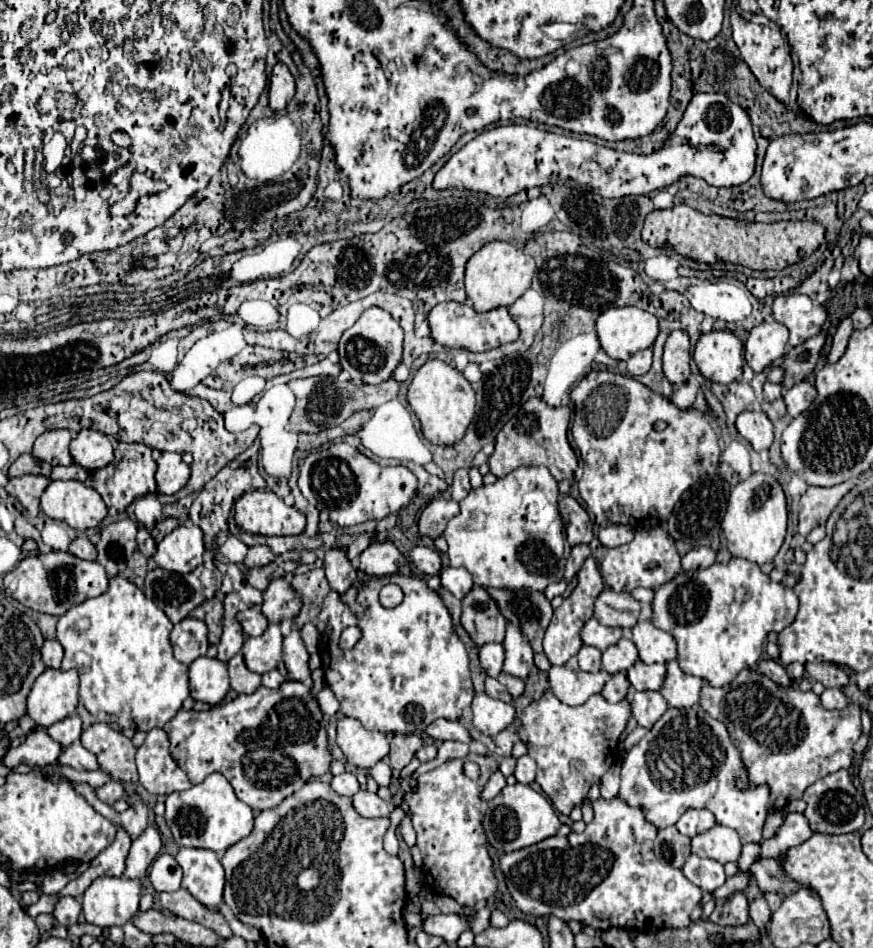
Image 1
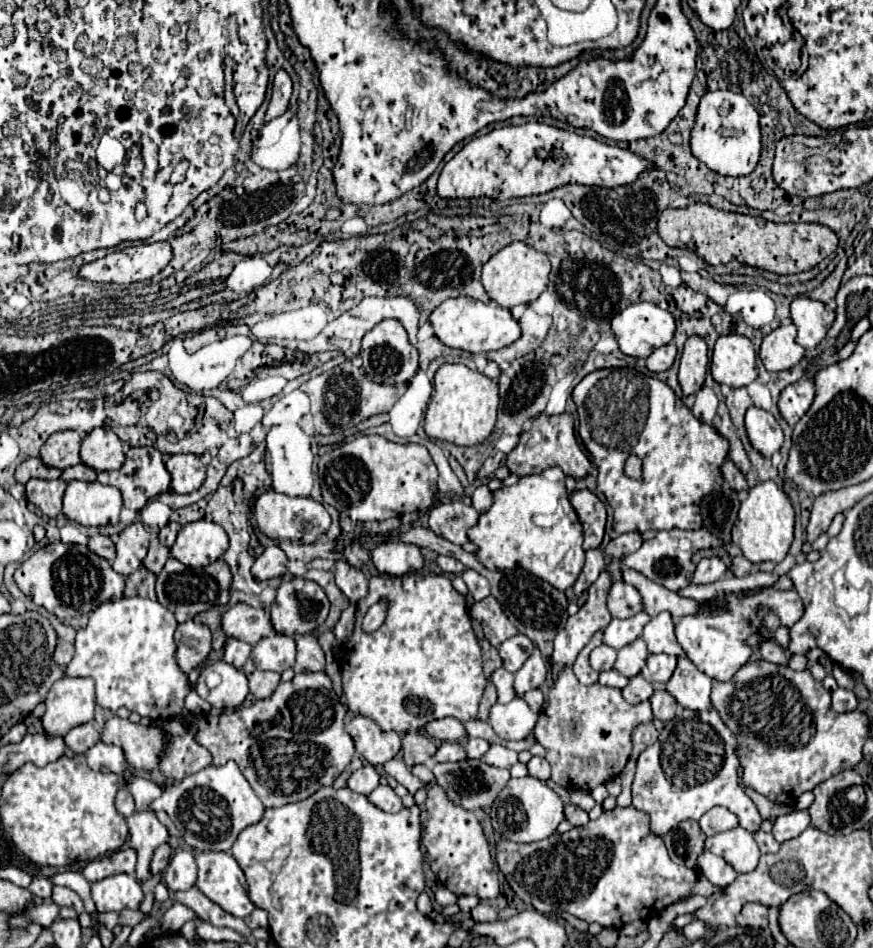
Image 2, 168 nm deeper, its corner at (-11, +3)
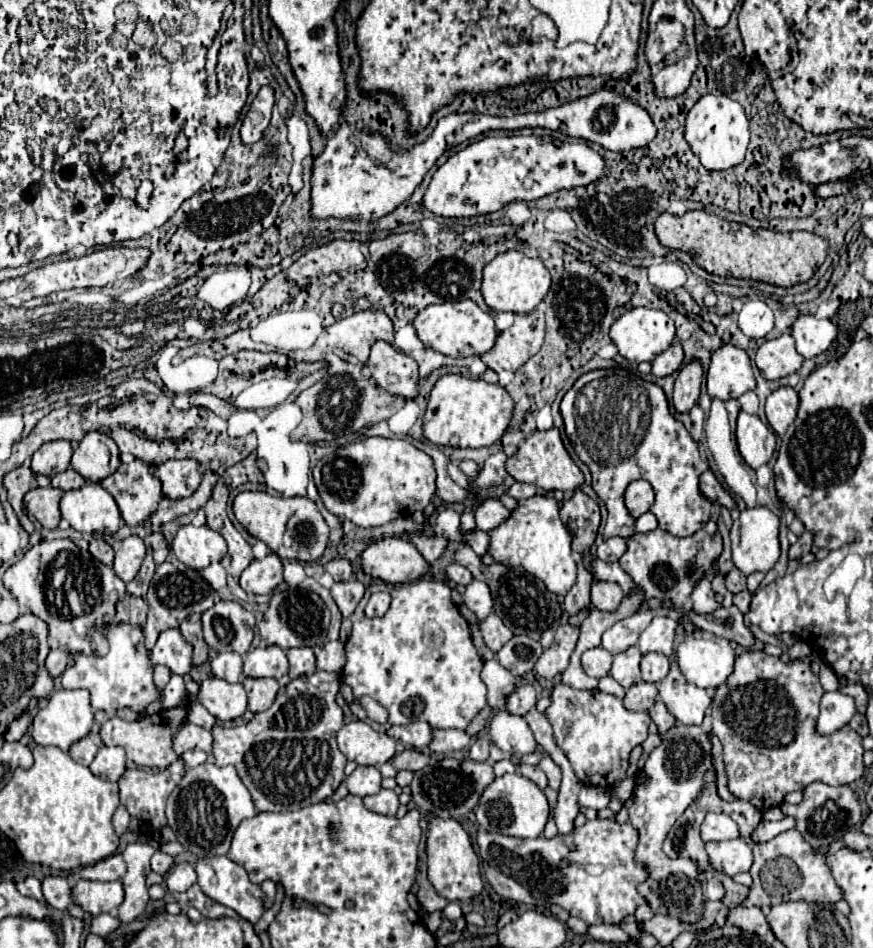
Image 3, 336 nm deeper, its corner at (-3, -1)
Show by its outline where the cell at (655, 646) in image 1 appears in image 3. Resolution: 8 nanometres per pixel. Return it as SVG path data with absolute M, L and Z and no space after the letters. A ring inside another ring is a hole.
M656 616L652 618L650 626L640 634L638 640L638 648L642 654L648 652L658 652L664 656L672 656L674 654L674 628L676 628L676 620L668 618L668 616Z

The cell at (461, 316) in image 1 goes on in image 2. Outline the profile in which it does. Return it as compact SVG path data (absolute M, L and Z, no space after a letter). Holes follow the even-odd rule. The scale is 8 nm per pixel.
M450 298L446 302L442 302L432 314L430 314L430 324L434 328L436 338L448 346L448 348L456 348L456 350L464 350L464 352L490 352L490 350L500 350L508 344L512 344L514 340L520 338L520 326L518 322L512 318L510 310L500 308L496 304L484 304L480 300L474 298Z

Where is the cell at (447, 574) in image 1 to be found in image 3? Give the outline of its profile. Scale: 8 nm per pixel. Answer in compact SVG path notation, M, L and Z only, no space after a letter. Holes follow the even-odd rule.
M472 580L464 592L464 604L480 618L488 616L492 612L492 598L488 586L480 580Z

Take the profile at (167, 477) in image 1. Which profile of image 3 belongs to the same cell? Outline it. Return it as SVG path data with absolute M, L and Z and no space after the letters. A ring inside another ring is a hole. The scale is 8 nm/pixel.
M168 460L156 468L156 478L162 482L164 496L178 500L188 498L200 484L200 472L196 460Z

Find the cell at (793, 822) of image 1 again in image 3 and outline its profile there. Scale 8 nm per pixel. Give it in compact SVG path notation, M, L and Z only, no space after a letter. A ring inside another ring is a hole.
M786 816L778 822L760 822L756 832L754 832L754 840L756 842L768 842L768 840L776 838L778 834L782 834L782 832L794 828L794 826L796 826L796 820L792 816Z

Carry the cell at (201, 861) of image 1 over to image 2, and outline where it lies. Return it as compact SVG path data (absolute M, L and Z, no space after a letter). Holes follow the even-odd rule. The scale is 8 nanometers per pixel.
M202 852L196 858L196 886L226 912L246 918L256 908L248 896L248 884L242 868L228 852Z

